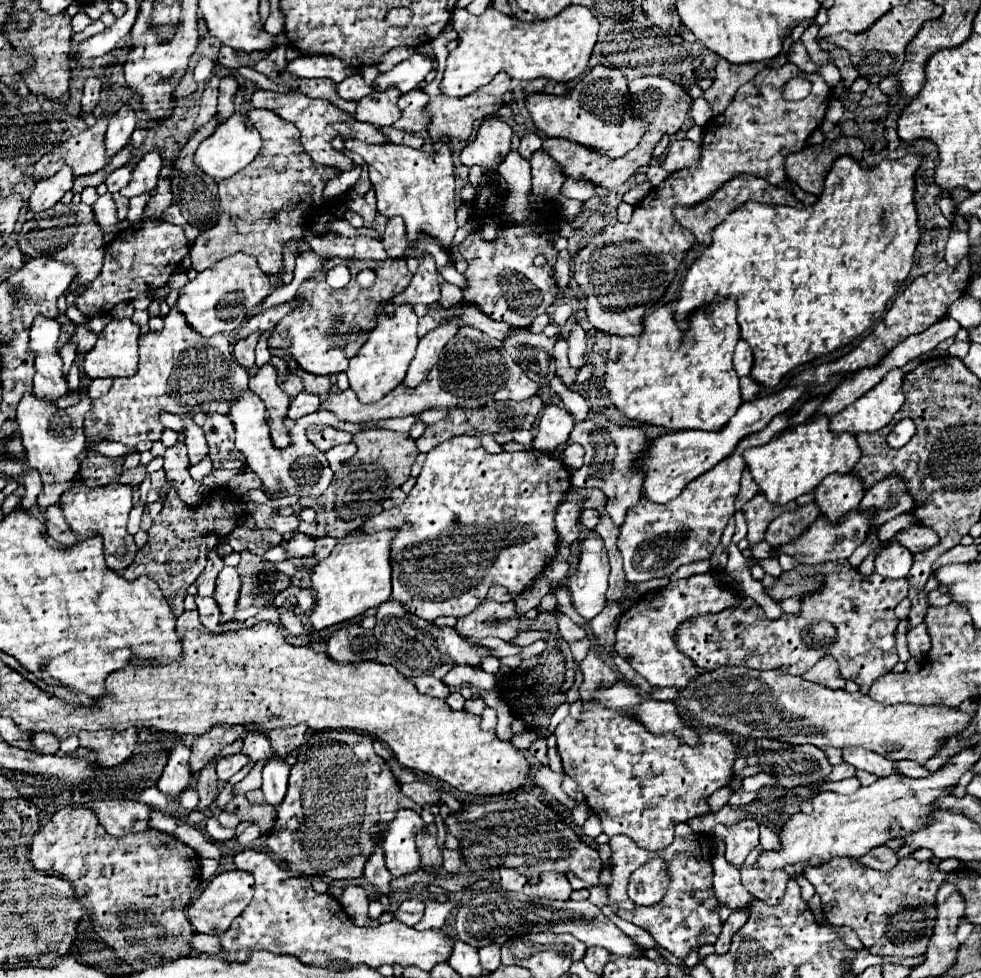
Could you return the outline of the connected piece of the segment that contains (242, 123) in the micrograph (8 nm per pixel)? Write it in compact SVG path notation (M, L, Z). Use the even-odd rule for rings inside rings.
M239 85L239 87L237 87L237 93L235 93L235 99L233 99L233 105L235 105L233 115L231 115L227 121L223 121L223 123L215 129L215 133L209 135L209 137L199 145L199 149L197 149L197 153L195 153L195 163L197 163L209 177L213 177L215 181L227 179L227 177L235 175L237 171L241 171L243 167L247 167L247 165L255 159L255 155L259 153L259 149L261 149L261 135L257 133L257 129L255 129L253 125L247 125L247 117L241 115L241 111L239 111L241 103L245 101L243 97L245 97L245 87Z

